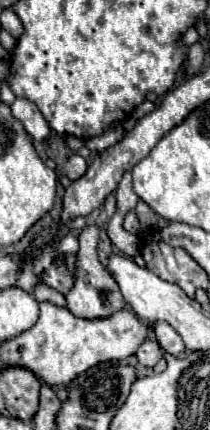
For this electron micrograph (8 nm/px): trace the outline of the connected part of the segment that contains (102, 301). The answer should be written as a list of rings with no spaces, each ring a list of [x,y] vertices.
[[[88,226],[80,232],[80,250],[76,254],[76,272],[74,272],[74,284],[68,290],[66,308],[80,316],[80,318],[104,318],[108,314],[114,314],[116,310],[122,310],[126,306],[124,298],[120,298],[120,288],[116,286],[116,280],[104,270],[104,266],[98,262],[96,256],[96,242],[98,242],[98,228]]]

